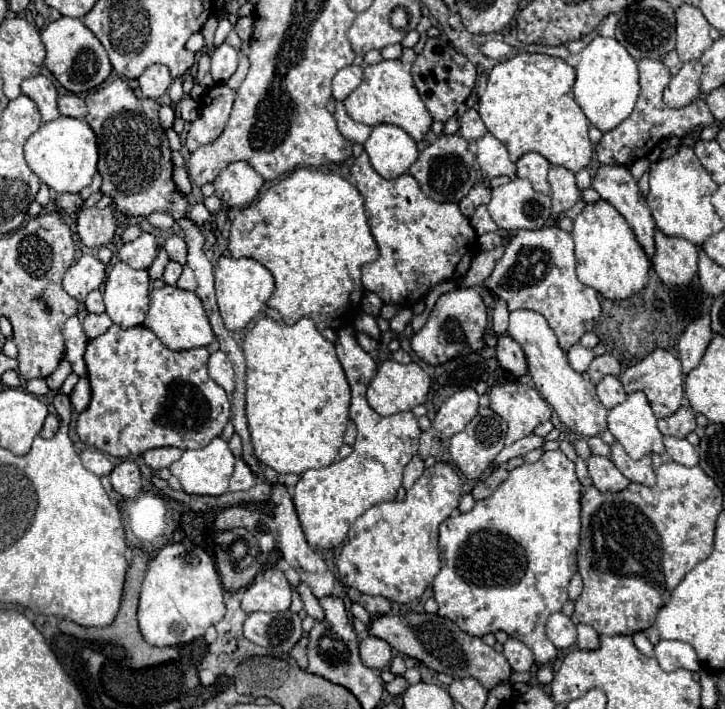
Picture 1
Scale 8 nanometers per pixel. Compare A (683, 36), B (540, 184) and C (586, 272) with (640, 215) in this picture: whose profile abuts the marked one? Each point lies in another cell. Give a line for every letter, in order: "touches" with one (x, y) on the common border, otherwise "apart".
A: apart
B: apart
C: touches (628, 225)

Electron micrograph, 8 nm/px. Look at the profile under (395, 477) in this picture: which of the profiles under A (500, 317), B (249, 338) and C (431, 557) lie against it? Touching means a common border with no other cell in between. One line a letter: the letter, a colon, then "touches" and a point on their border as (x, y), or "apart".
A: apart
B: touches (346, 379)
C: touches (361, 515)

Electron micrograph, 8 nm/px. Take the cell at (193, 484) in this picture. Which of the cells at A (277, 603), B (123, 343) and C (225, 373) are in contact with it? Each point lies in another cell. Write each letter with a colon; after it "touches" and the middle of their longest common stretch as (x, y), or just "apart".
A: apart
B: touches (201, 446)
C: apart

